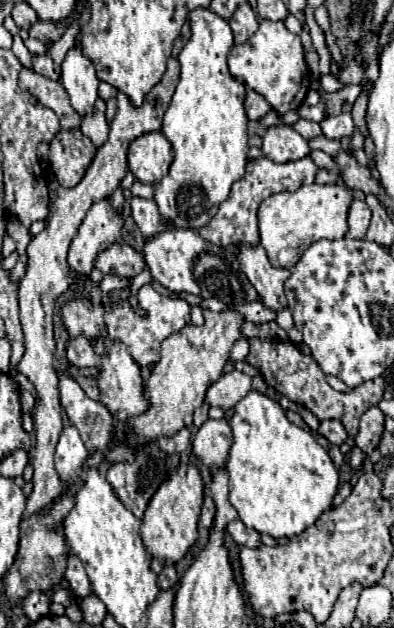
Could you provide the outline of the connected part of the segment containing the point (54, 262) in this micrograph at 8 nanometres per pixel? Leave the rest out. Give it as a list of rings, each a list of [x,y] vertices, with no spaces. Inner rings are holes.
[[[186,22],[182,28],[180,38],[174,42],[174,50],[172,50],[172,58],[168,60],[168,70],[162,76],[162,80],[156,84],[156,88],[152,88],[152,112],[148,106],[148,100],[144,100],[144,106],[134,108],[128,98],[120,92],[118,94],[118,110],[114,120],[110,122],[110,136],[108,142],[98,148],[94,162],[90,164],[90,168],[86,170],[84,178],[74,186],[74,188],[62,188],[55,176],[51,176],[48,182],[49,203],[52,204],[50,214],[46,218],[46,228],[34,236],[28,244],[28,268],[26,274],[20,278],[18,284],[18,302],[20,302],[20,324],[22,324],[22,332],[24,332],[24,356],[18,362],[18,372],[22,372],[36,388],[36,408],[34,408],[34,436],[36,436],[36,446],[34,446],[34,458],[32,458],[32,466],[34,466],[34,490],[28,496],[26,502],[26,512],[24,516],[30,516],[34,512],[38,512],[40,508],[44,508],[46,504],[50,504],[56,496],[60,496],[62,492],[62,482],[58,478],[58,472],[54,470],[54,448],[58,442],[58,436],[62,432],[62,416],[60,416],[60,398],[58,398],[58,376],[54,370],[54,336],[52,336],[52,314],[54,308],[58,304],[58,298],[68,290],[72,276],[68,272],[68,264],[66,264],[66,252],[70,246],[70,240],[76,236],[78,226],[82,224],[88,208],[92,204],[96,204],[96,200],[108,198],[120,184],[120,180],[126,176],[128,172],[128,160],[126,160],[126,152],[132,140],[136,140],[138,136],[146,134],[146,132],[156,132],[162,126],[162,116],[172,100],[174,88],[178,84],[178,74],[180,74],[180,66],[178,66],[178,52],[182,50],[182,46],[190,40],[192,32],[190,32],[190,24]]]

